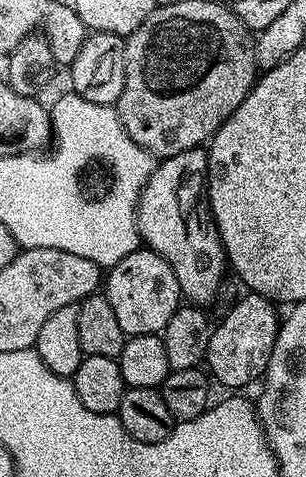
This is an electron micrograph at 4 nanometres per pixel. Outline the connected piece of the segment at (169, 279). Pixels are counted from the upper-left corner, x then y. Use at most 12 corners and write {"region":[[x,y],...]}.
{"region":[[145,246],[105,273],[127,338],[159,335],[183,299]]}

